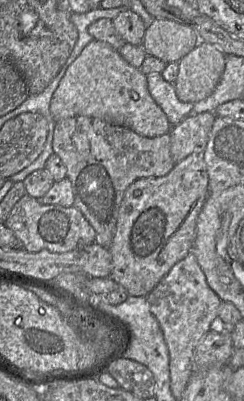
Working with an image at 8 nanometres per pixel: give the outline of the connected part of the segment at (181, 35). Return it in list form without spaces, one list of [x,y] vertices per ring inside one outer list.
[[[154,19],[146,28],[142,45],[147,55],[166,63],[179,62],[200,42],[194,27],[167,19]]]

